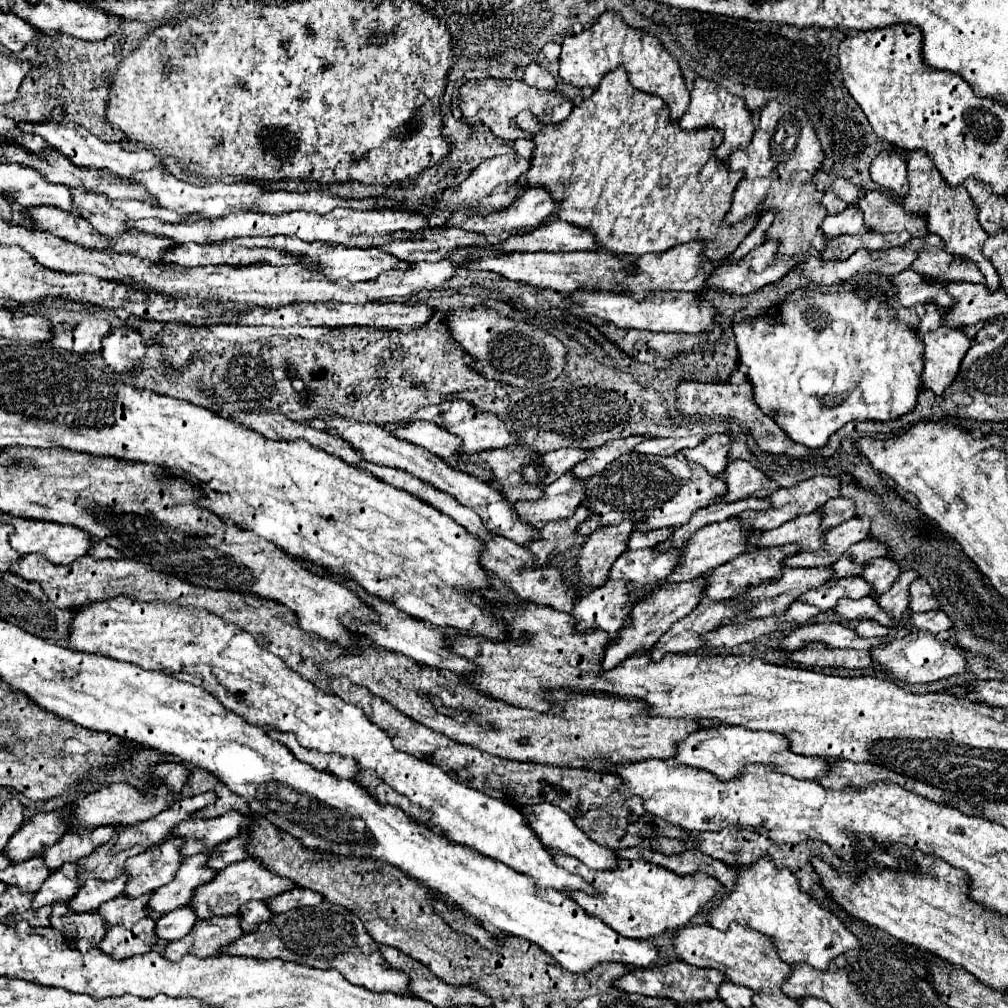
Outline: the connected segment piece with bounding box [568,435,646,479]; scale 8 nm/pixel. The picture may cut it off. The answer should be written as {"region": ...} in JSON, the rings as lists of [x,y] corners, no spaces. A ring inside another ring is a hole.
{"region":[[[626,437],[626,439],[616,439],[616,441],[608,441],[600,447],[596,447],[594,451],[590,451],[590,455],[576,463],[576,467],[572,467],[568,473],[572,473],[576,479],[588,479],[590,475],[600,473],[612,459],[618,459],[622,453],[630,453],[634,449],[634,445],[638,445],[640,441],[644,441],[646,437]]]}

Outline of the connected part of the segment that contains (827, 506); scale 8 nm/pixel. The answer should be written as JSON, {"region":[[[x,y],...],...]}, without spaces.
{"region":[[[836,497],[836,499],[828,499],[822,507],[820,507],[820,525],[822,529],[830,529],[830,527],[836,527],[848,519],[852,519],[856,513],[854,513],[854,503],[850,499],[844,499],[844,497]]]}

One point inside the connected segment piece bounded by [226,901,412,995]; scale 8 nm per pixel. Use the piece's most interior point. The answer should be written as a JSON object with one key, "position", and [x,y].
{"position":[327,936]}

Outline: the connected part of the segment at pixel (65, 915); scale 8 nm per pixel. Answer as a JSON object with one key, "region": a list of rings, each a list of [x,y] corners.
{"region":[[[66,901],[54,903],[52,905],[52,915],[50,915],[50,925],[60,929],[80,951],[88,951],[88,947],[96,947],[106,931],[108,923],[98,911],[90,913],[76,913],[68,907]]]}

